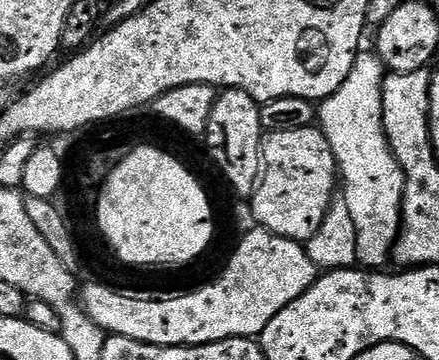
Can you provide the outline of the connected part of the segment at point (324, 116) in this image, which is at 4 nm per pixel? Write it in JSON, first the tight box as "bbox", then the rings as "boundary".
{"bbox":[317,50,407,269],"boundary":[[[360,50],[353,61],[353,69],[349,69],[349,77],[341,81],[341,89],[337,89],[337,93],[333,93],[318,104],[317,126],[329,141],[335,154],[335,165],[342,181],[341,191],[347,196],[349,213],[352,214],[353,224],[356,225],[358,266],[363,269],[383,269],[386,268],[387,259],[389,263],[392,258],[395,238],[399,235],[399,228],[403,221],[403,194],[407,179],[403,175],[397,157],[391,151],[383,128],[385,68],[378,54],[368,51]]]}

